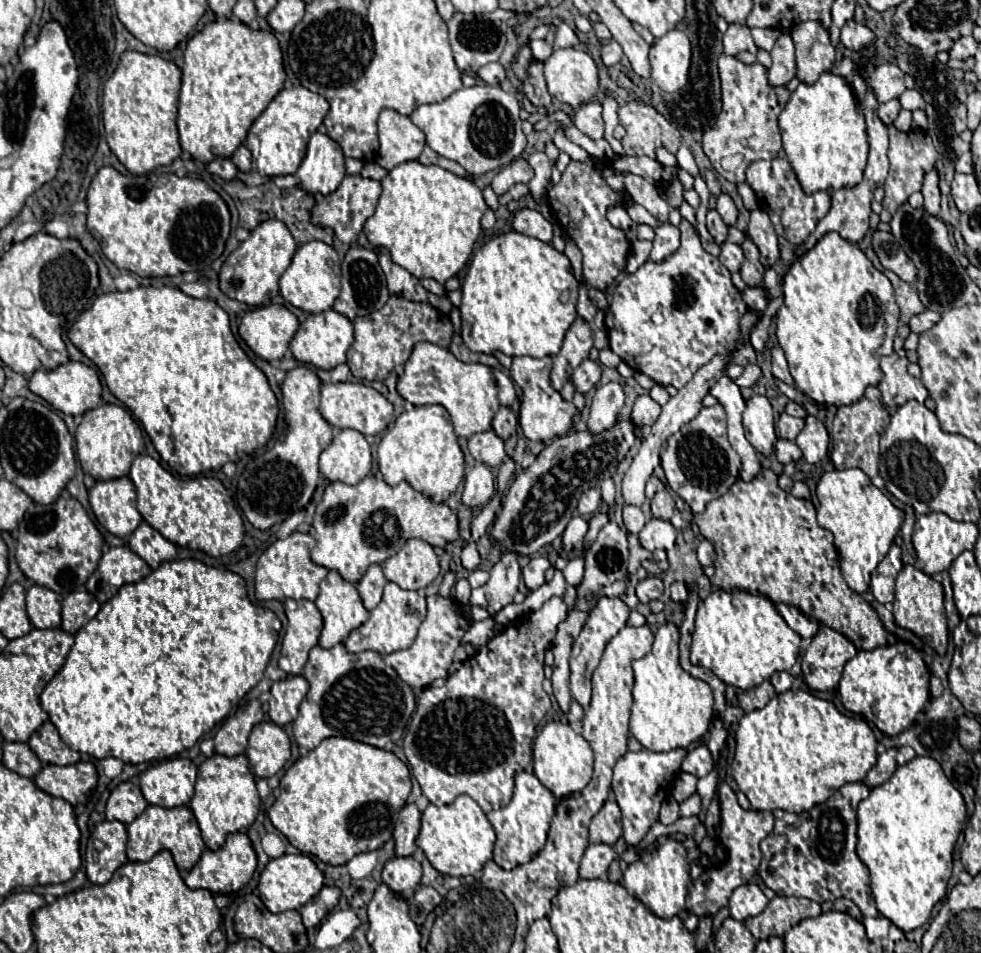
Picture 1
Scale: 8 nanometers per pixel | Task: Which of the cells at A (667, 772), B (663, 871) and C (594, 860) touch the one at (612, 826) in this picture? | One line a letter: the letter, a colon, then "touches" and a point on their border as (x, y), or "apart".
A: touches (620, 812)
B: apart
C: touches (601, 842)

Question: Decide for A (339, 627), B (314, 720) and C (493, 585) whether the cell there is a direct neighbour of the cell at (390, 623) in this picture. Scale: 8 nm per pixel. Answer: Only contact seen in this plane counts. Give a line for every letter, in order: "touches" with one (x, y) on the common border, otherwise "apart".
A: touches (357, 628)
B: touches (361, 651)
C: apart

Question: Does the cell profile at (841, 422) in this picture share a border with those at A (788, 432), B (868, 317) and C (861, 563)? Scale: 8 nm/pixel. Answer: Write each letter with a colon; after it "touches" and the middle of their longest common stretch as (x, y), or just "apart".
A: apart
B: touches (858, 399)
C: touches (855, 467)

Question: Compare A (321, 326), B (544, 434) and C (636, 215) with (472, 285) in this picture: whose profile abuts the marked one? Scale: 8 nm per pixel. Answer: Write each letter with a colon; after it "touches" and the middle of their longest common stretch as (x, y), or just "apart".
A: apart
B: touches (532, 356)
C: apart

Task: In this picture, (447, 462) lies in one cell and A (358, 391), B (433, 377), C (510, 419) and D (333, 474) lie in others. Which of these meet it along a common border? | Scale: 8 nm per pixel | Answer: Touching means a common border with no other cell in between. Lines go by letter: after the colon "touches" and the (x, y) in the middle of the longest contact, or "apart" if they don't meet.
A: touches (389, 426)
B: touches (444, 408)
C: apart
D: touches (374, 456)

